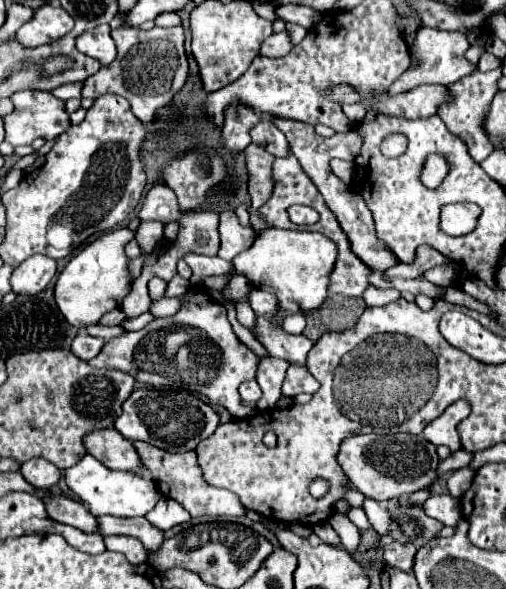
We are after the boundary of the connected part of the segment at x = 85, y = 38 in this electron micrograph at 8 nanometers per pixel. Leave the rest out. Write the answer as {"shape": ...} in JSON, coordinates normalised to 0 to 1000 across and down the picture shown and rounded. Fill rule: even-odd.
{"shape":[[[198,41],[194,48],[162,54],[150,68],[150,81],[174,95],[194,98],[202,109],[217,109],[229,95],[229,78],[213,41]]]}

